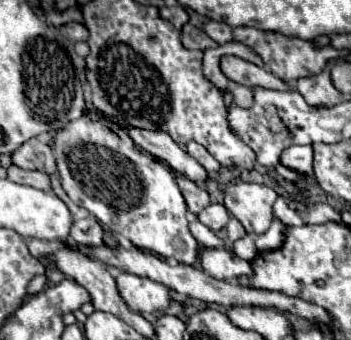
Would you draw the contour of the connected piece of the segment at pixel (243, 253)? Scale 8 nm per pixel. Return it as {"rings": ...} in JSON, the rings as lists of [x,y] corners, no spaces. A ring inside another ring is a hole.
{"rings":[[[246,234],[244,238],[232,242],[232,250],[234,250],[234,254],[236,254],[238,258],[248,260],[248,262],[254,260],[254,258],[258,256],[258,250],[256,250],[256,246],[254,246],[254,238],[252,238],[252,234]]]}

